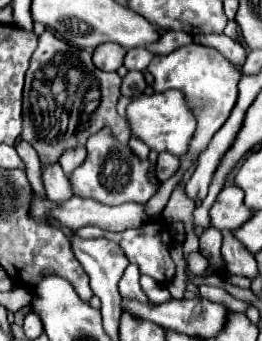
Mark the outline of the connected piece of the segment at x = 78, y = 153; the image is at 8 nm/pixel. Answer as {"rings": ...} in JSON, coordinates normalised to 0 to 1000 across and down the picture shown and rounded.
{"rings":[[[298,431],[290,443],[252,443],[252,455],[237,455],[229,484],[237,484],[244,507],[267,519],[275,501],[282,501],[321,466],[328,466],[328,437],[321,437],[321,431]]]}

